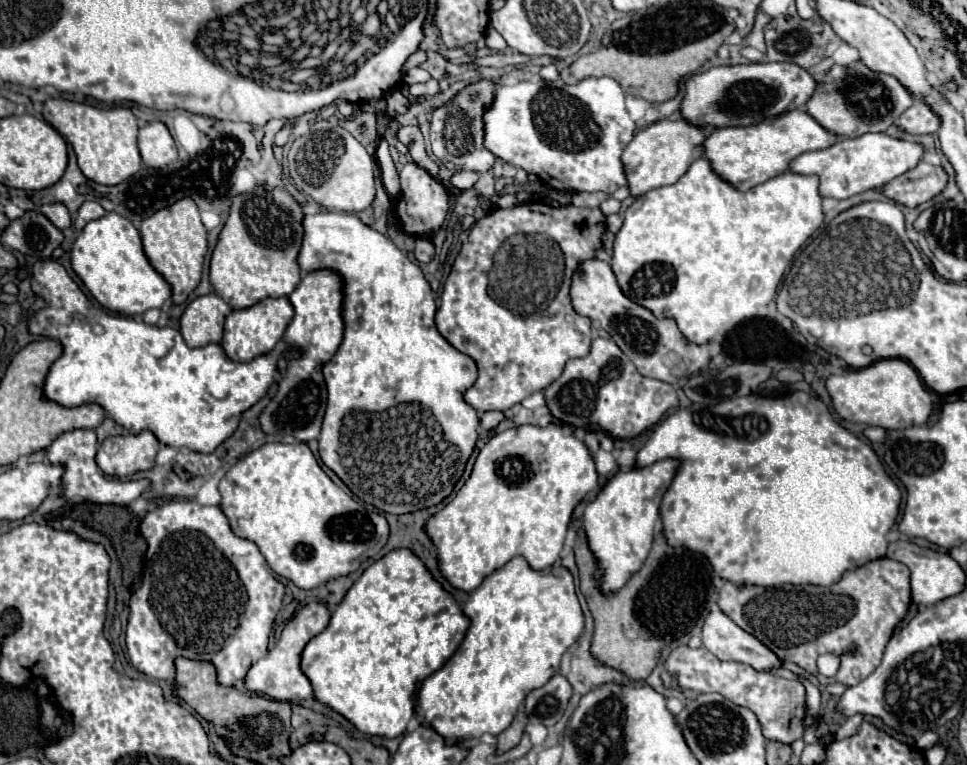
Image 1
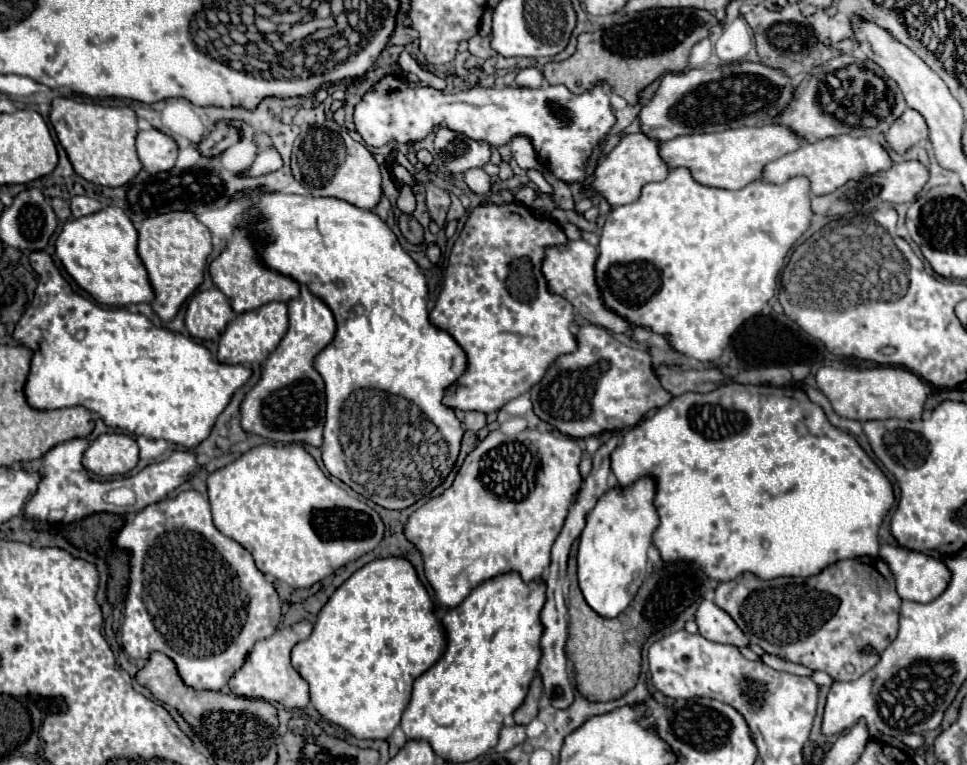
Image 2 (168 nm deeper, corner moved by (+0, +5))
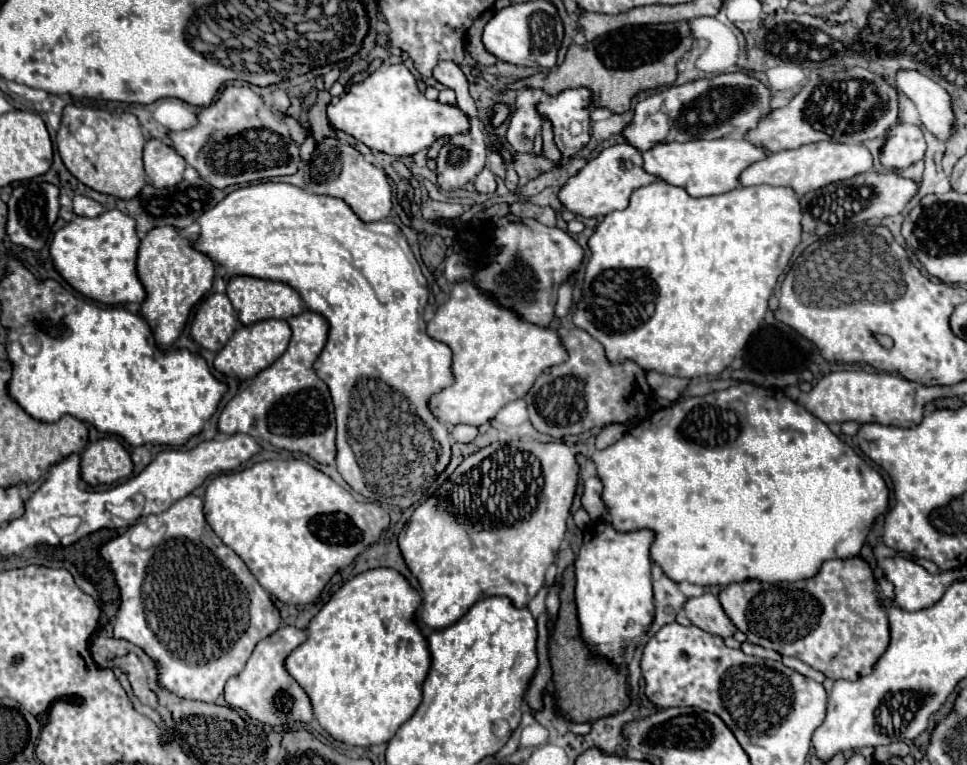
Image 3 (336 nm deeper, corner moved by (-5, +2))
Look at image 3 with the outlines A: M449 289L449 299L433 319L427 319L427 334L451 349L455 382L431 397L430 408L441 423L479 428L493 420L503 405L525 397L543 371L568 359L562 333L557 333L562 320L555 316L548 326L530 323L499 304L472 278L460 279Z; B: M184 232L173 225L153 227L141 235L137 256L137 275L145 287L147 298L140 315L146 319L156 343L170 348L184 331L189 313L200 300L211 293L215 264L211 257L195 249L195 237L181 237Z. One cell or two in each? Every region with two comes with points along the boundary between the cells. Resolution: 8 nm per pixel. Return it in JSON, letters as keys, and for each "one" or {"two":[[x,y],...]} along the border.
{"A":"one","B":"one"}

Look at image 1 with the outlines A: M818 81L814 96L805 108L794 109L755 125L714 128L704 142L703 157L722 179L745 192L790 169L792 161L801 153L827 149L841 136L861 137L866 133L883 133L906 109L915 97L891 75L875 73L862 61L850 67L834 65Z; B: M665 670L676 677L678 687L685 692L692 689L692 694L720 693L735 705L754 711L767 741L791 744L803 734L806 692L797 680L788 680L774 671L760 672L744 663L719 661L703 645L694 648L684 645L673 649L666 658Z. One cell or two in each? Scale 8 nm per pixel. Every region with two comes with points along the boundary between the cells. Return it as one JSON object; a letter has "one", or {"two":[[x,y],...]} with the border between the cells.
{"A":{"two":[[804,108],[827,130],[839,137]]},"B":"one"}

